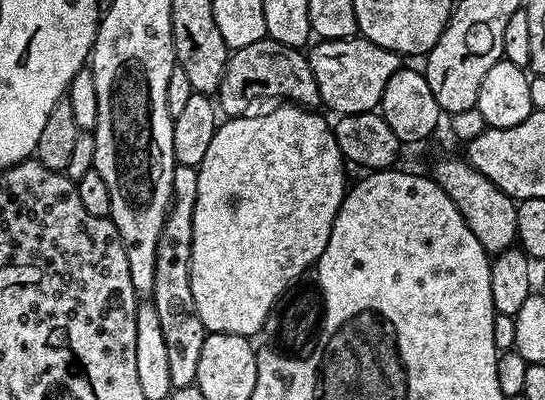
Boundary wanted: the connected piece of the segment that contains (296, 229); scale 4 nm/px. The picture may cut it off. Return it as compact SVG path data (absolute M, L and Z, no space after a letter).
M274 105L267 115L247 113L237 117L227 118L219 122L212 141L208 144L208 153L204 153L204 161L199 165L196 181L196 213L192 213L192 298L196 300L196 313L200 313L200 321L204 321L207 332L232 333L254 337L266 326L266 318L270 316L278 298L305 273L306 267L313 268L328 245L328 237L332 233L332 225L336 221L336 213L342 204L348 190L346 183L347 164L342 158L342 150L334 136L334 128L317 110L305 106Z

